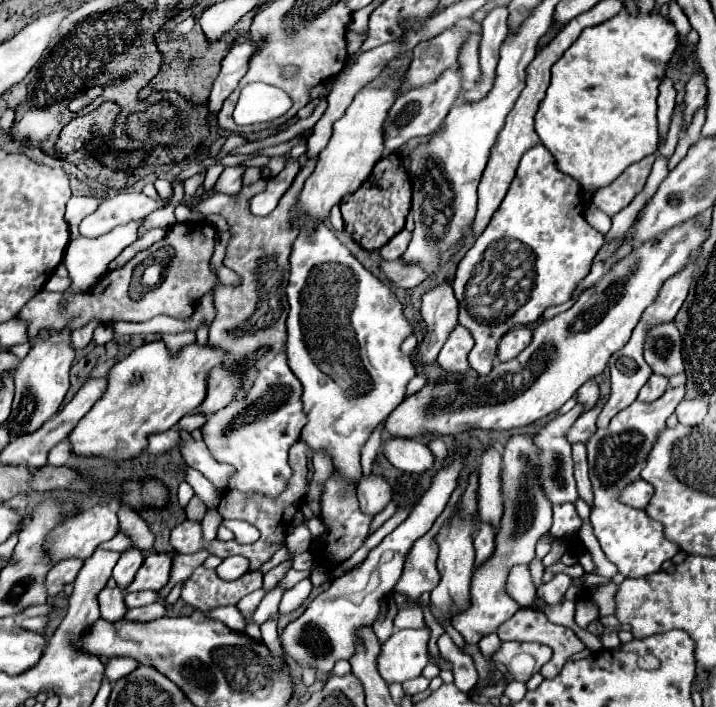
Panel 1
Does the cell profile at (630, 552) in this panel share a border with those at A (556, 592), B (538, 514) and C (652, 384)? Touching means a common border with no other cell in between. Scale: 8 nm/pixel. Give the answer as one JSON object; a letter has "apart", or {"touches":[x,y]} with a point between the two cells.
{"A":"apart","B":"apart","C":{"touches":[655,399]}}

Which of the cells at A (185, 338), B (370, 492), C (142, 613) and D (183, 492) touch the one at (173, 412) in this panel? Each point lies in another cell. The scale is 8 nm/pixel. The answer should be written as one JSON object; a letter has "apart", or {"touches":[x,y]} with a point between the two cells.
{"A":{"touches":[178,351]},"B":"apart","C":"apart","D":"apart"}

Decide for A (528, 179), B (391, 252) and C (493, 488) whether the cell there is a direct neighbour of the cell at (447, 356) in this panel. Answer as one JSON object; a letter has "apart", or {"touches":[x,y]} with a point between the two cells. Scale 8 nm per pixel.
{"A":{"touches":[472,346]},"B":"apart","C":"apart"}

